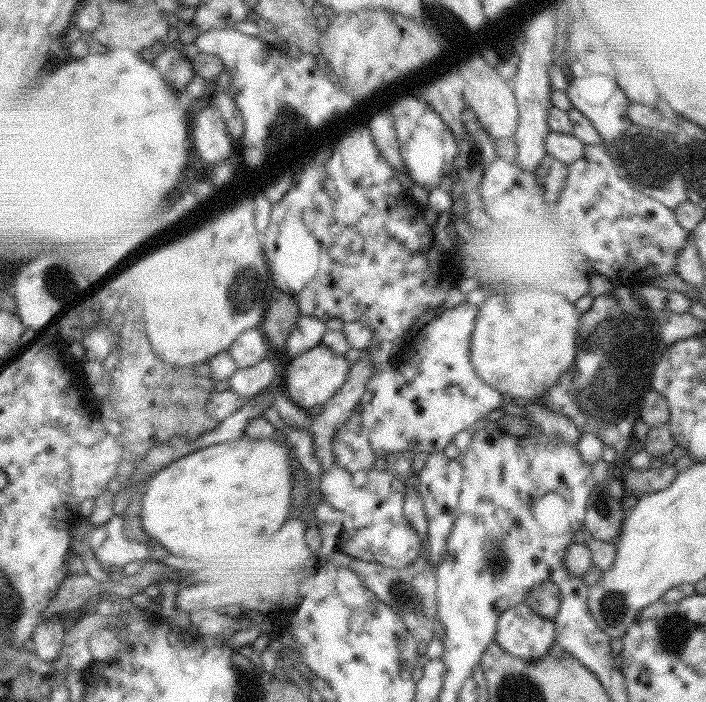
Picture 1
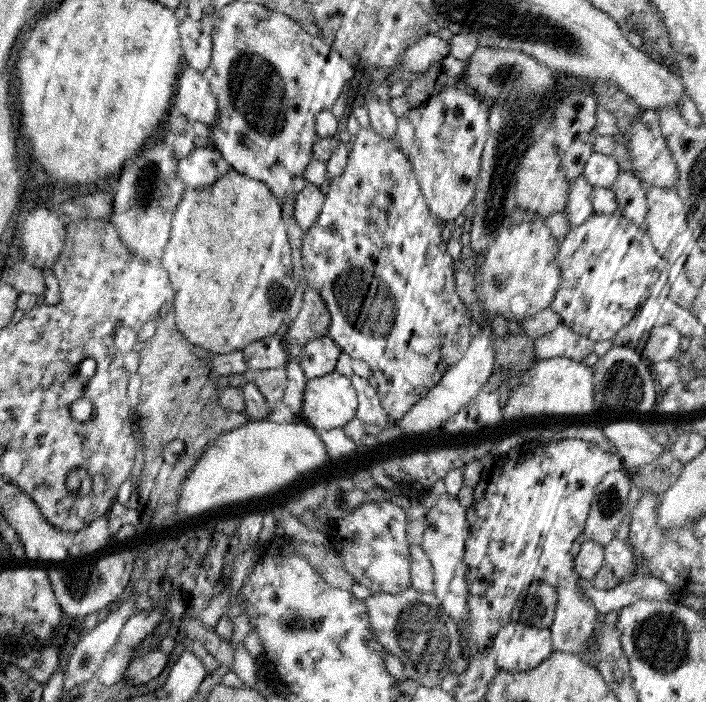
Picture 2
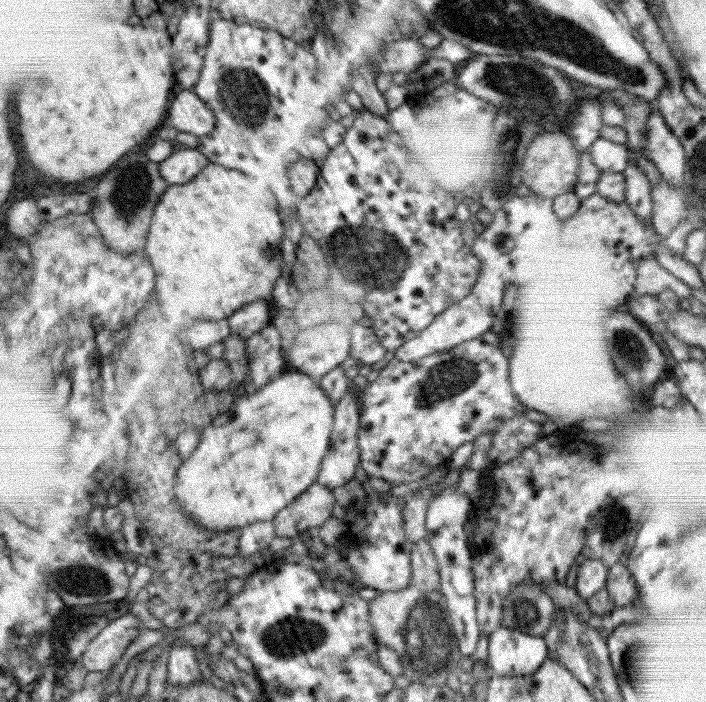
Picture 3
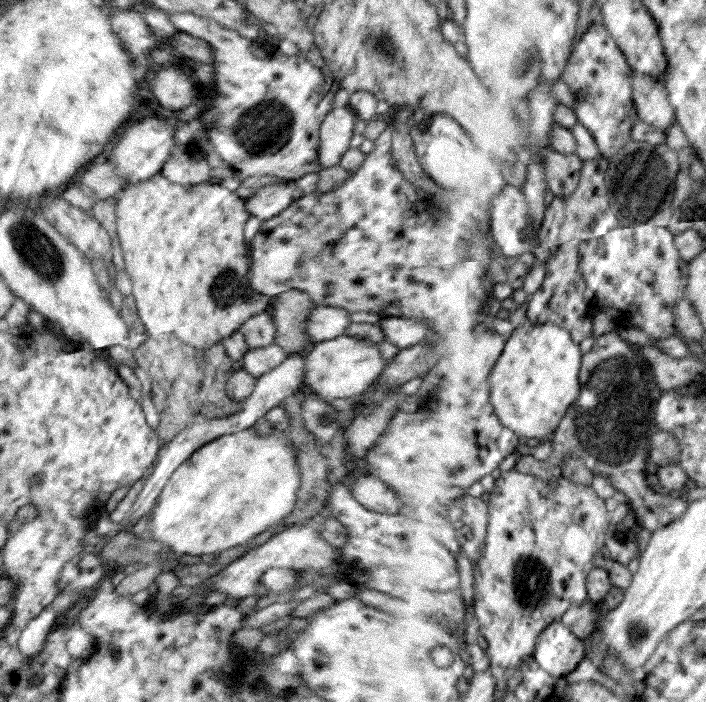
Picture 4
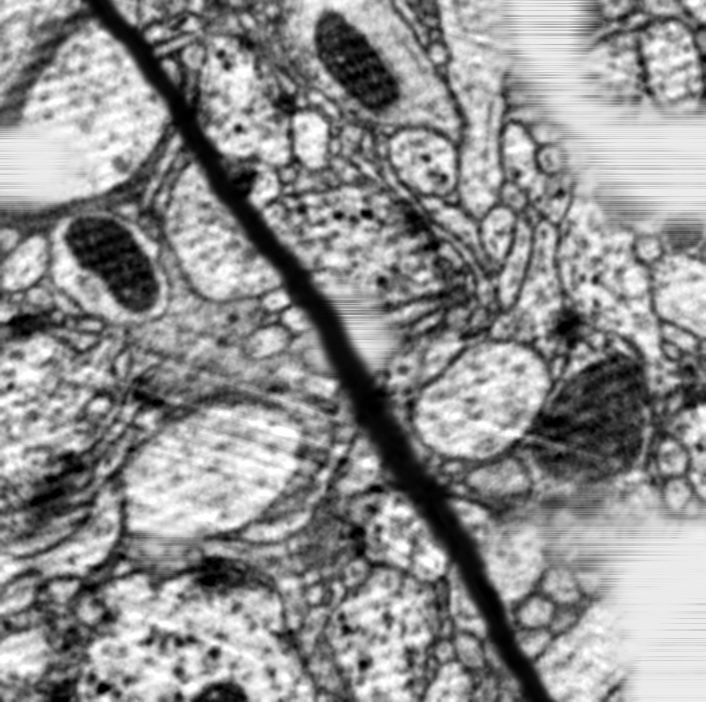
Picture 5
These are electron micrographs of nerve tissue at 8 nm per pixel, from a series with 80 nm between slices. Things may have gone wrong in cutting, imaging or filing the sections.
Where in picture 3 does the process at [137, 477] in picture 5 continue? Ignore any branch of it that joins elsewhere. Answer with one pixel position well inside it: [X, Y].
[261, 454]

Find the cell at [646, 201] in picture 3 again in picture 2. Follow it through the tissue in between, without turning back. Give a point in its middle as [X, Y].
[631, 202]

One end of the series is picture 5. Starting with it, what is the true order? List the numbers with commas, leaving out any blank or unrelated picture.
5, 4, 1, 2, 3

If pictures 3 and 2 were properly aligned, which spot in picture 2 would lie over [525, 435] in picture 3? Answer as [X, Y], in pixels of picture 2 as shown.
[510, 447]

